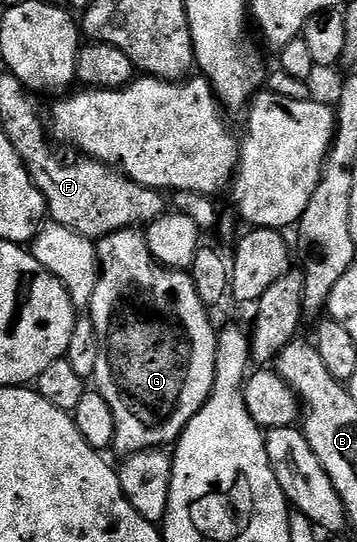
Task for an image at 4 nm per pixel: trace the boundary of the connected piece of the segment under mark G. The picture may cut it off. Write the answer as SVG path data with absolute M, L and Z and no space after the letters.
M123 228L120 232L115 232L109 236L103 236L96 244L96 254L98 257L98 275L94 286L94 298L90 305L90 315L94 322L94 330L98 330L98 366L94 377L94 388L106 398L106 403L110 405L111 412L114 413L114 442L112 448L121 452L121 457L127 458L139 452L150 452L153 450L164 450L175 445L184 432L184 427L202 410L202 406L212 395L214 378L216 377L216 338L218 335L217 325L212 325L212 320L208 317L210 308L204 304L199 297L195 283L187 271L179 268L164 268L150 254L150 246L146 242L144 232L134 228Z

